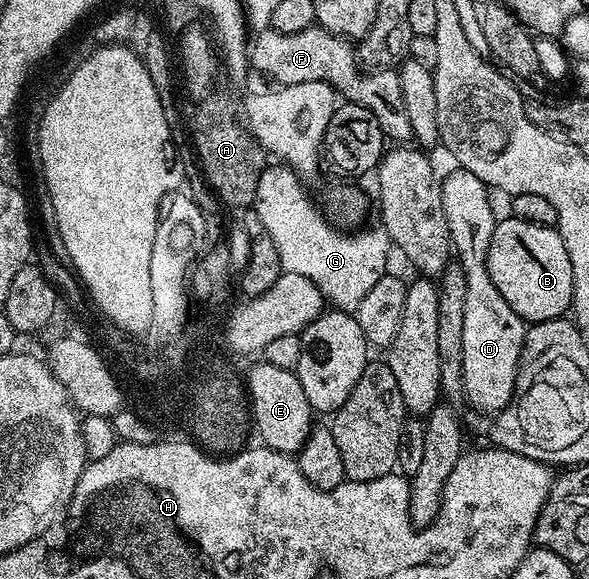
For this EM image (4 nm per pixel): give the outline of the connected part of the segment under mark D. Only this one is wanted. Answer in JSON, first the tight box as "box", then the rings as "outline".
{"box":[441,170,528,414],"outline":[[[454,170],[441,180],[441,206],[445,210],[445,222],[449,226],[452,249],[457,253],[457,262],[465,270],[465,326],[463,327],[463,377],[465,386],[463,394],[466,403],[472,404],[479,412],[498,414],[514,401],[515,379],[519,376],[519,359],[523,349],[523,339],[527,336],[528,325],[501,298],[501,290],[493,286],[493,278],[489,278],[487,269],[487,251],[493,238],[493,230],[497,223],[497,215],[491,209],[491,196],[487,185],[473,174],[462,170]]]}

